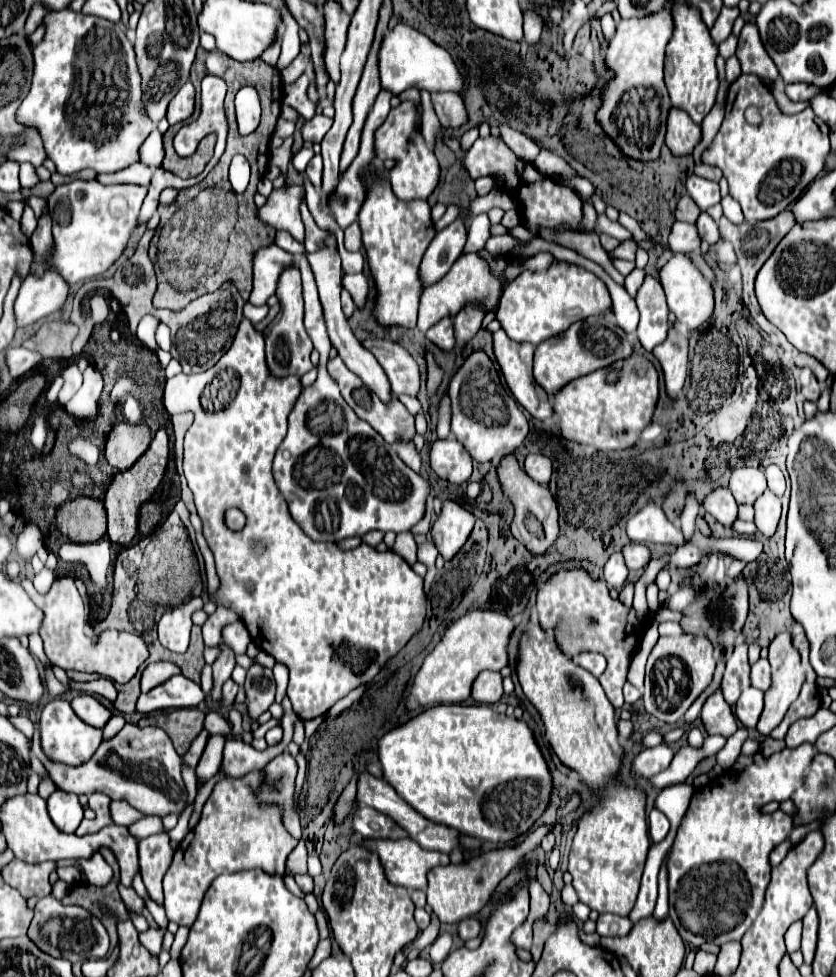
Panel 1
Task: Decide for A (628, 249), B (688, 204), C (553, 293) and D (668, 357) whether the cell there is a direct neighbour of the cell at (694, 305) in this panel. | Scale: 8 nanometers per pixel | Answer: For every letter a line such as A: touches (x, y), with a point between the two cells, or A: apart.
A: apart
B: apart
C: apart
D: touches (681, 329)

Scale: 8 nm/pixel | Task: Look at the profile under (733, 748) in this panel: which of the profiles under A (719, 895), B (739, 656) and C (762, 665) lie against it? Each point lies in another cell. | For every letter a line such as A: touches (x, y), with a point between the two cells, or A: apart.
A: touches (735, 760)
B: apart
C: apart

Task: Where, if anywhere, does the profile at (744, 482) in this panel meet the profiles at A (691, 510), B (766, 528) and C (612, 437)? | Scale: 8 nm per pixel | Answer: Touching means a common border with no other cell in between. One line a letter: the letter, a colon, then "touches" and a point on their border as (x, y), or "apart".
A: apart
B: touches (758, 497)
C: apart

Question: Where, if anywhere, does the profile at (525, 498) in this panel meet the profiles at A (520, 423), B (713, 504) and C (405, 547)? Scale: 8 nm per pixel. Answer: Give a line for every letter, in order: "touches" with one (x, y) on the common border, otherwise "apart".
A: touches (504, 456)
B: apart
C: apart

